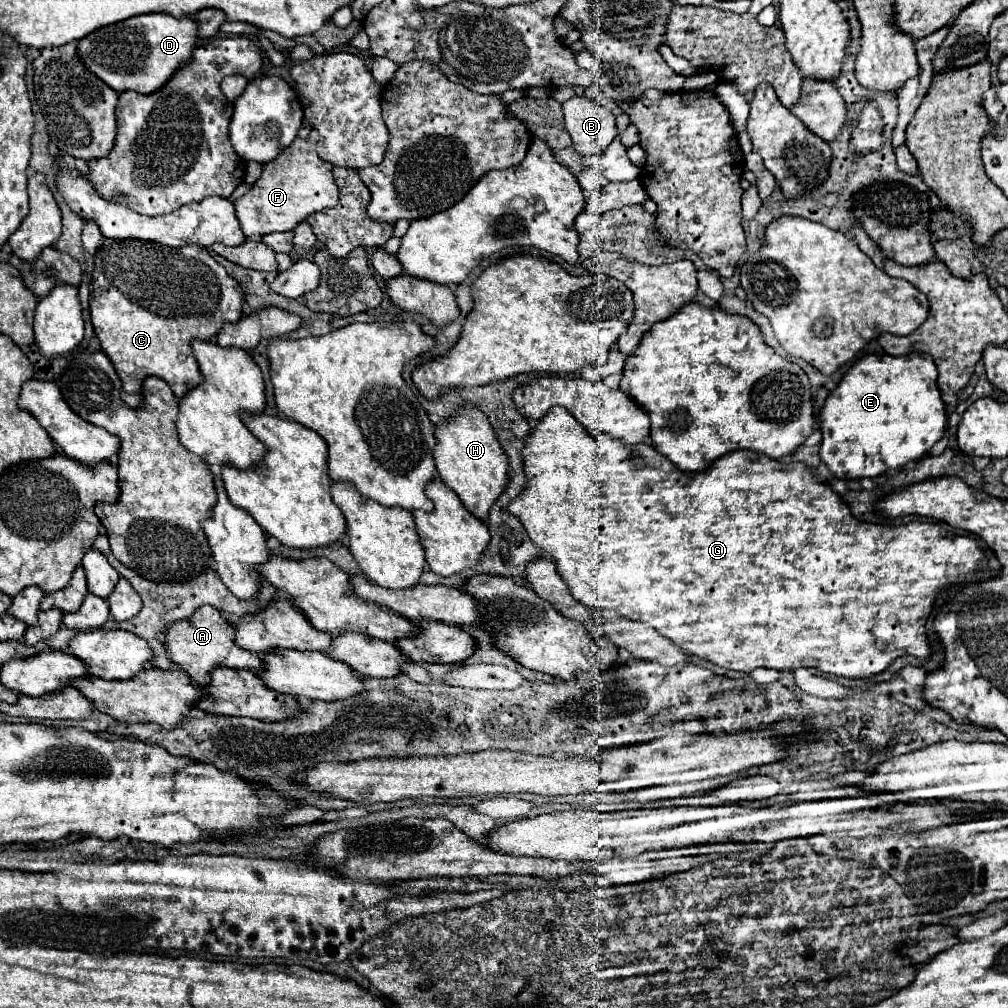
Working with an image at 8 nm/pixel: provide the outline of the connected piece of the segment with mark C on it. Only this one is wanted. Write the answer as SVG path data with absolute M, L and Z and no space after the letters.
M103 240L103 244L97 248L95 252L95 266L93 266L93 280L91 280L91 302L89 302L89 312L91 312L91 324L93 324L93 330L95 330L95 336L99 338L101 342L101 348L105 350L105 354L109 354L121 382L123 382L123 390L121 390L121 400L129 406L129 408L137 408L141 406L143 398L141 398L141 382L147 378L147 376L157 376L157 378L163 378L169 388L175 392L177 398L183 398L185 392L189 392L193 386L197 386L201 382L201 372L197 368L197 362L193 358L193 352L191 352L191 340L193 338L199 338L199 340L211 340L223 324L227 322L237 322L241 318L241 304L243 304L243 294L241 294L241 286L225 272L225 268L207 252L207 248L201 248L201 246L181 246L177 250L169 248L169 246L161 246L157 242L145 242L145 240Z

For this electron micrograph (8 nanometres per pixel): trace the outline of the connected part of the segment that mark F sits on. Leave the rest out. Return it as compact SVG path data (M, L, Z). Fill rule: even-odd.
M311 128L307 138L295 138L273 162L263 166L261 178L253 184L251 192L235 202L237 218L247 238L265 236L271 232L289 232L309 214L337 206L339 188L333 180L333 166L317 156L319 134Z

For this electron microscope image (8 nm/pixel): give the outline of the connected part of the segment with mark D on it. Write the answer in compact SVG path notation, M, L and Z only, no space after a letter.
M153 12L95 30L79 42L79 56L85 60L85 66L115 92L135 90L139 94L151 94L161 88L183 62L189 62L195 40L197 22L193 22L193 18L177 20L171 14Z

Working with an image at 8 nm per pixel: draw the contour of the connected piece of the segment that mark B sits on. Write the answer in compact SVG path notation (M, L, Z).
M573 96L563 102L565 128L581 156L595 156L605 150L619 134L611 110L599 106L587 96Z

